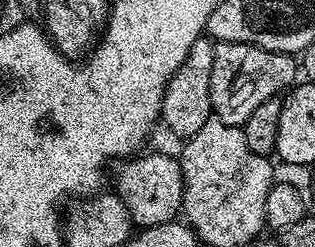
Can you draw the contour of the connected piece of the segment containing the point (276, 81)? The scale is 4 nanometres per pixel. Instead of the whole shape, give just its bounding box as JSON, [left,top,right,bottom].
[209,42,297,127]

